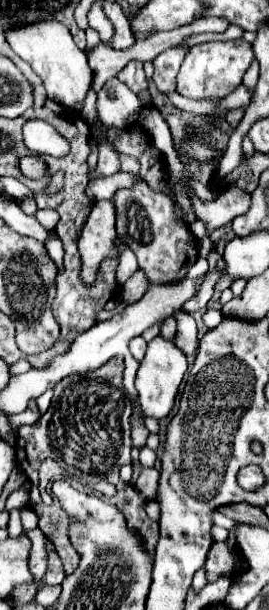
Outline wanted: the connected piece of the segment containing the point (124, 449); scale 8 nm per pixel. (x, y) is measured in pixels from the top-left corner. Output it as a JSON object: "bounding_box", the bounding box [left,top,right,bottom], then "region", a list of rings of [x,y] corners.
{"bounding_box":[16,357,132,487],"region":[[[112,357],[100,369],[94,369],[92,373],[84,375],[84,379],[66,377],[64,381],[58,381],[54,385],[54,401],[50,403],[46,415],[42,415],[34,425],[20,427],[16,441],[16,459],[34,485],[36,485],[38,465],[44,459],[54,459],[76,481],[84,483],[84,477],[100,477],[116,487],[120,485],[118,471],[124,463],[130,463],[130,413],[132,413],[130,397],[122,387],[122,371],[124,371],[124,359]]]}

